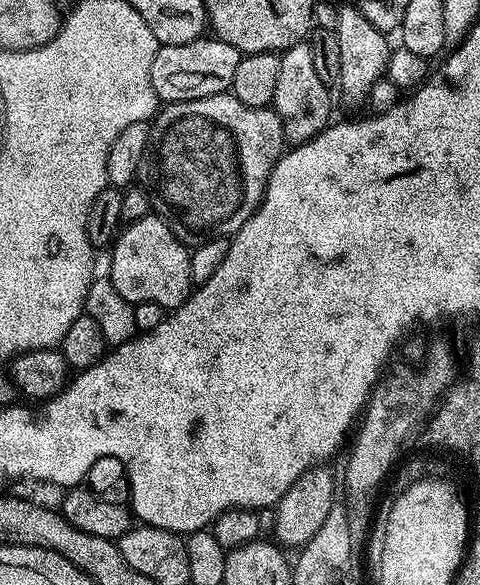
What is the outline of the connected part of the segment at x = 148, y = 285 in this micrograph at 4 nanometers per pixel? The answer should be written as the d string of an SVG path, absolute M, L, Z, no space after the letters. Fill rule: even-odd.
M148 213L140 219L130 220L110 248L109 278L125 301L133 304L153 301L165 309L174 309L191 295L191 251L175 236L176 228L164 219Z

